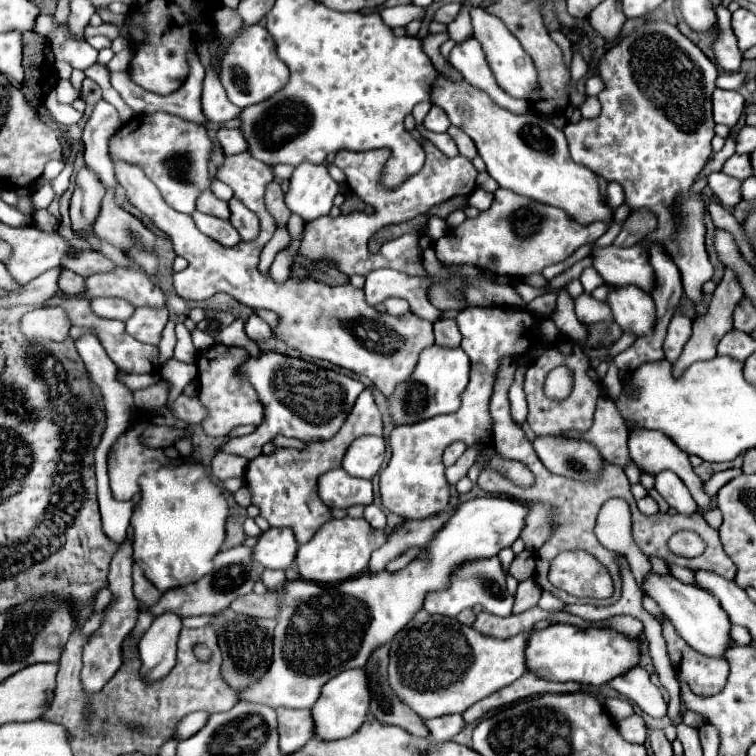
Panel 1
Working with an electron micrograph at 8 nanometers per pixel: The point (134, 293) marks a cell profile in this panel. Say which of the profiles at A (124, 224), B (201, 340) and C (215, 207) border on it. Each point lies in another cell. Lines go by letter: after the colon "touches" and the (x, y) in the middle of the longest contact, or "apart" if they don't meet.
A: touches (142, 269)
B: apart
C: apart

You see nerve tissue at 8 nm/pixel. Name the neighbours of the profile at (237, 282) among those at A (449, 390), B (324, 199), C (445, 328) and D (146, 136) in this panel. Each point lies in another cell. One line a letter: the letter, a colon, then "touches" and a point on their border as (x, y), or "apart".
A: touches (412, 371)
B: touches (285, 204)
C: touches (433, 333)
D: touches (155, 185)

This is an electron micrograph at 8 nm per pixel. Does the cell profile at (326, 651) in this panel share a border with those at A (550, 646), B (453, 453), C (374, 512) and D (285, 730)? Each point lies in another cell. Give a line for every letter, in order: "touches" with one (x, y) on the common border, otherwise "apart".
A: apart
B: apart
C: apart
D: touches (293, 708)

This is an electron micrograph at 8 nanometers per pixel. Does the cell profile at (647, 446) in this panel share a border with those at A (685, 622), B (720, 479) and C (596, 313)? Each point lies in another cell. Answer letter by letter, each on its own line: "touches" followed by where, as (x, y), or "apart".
A: apart
B: touches (706, 492)
C: apart

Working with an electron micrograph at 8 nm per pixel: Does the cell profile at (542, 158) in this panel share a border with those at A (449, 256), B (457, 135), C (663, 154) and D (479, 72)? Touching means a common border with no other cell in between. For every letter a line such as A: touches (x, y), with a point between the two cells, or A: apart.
A: touches (553, 206)
B: touches (467, 135)
C: touches (579, 162)
D: touches (492, 98)

